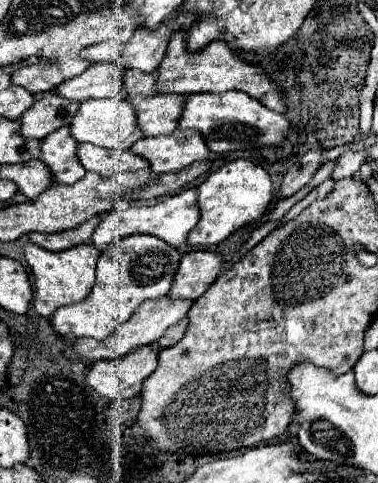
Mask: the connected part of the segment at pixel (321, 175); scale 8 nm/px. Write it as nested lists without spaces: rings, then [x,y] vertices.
[[[333,160],[322,165],[322,168],[317,171],[309,184],[313,184],[313,186],[317,187],[319,184],[321,184],[321,182],[329,179],[334,167],[336,166],[336,163],[337,160]]]

